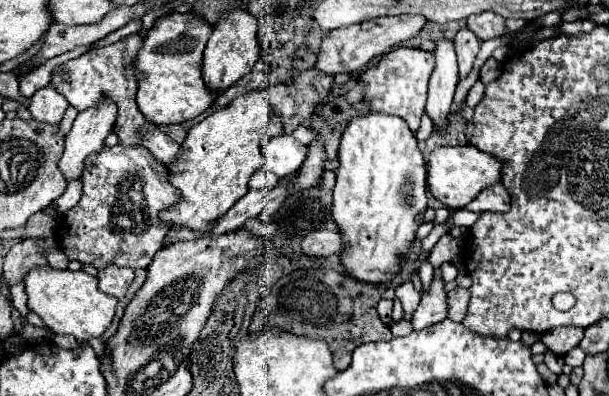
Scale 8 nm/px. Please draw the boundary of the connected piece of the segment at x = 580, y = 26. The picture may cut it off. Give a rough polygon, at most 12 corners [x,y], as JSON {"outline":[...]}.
{"outline":[[591,20],[563,22],[561,34],[591,32]]}

